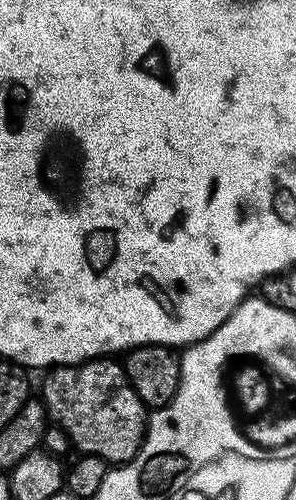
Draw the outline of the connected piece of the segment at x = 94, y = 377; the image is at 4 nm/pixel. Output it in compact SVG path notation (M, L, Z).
M110 356L72 366L56 366L42 382L40 401L54 422L82 454L100 456L107 464L133 460L146 441L148 408L136 396L121 361Z

